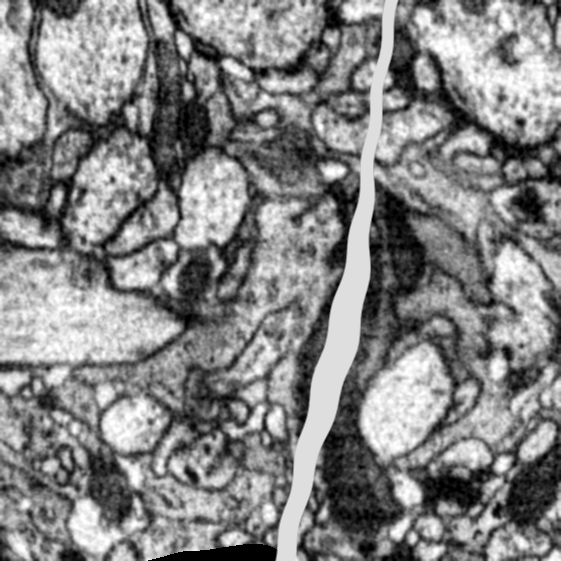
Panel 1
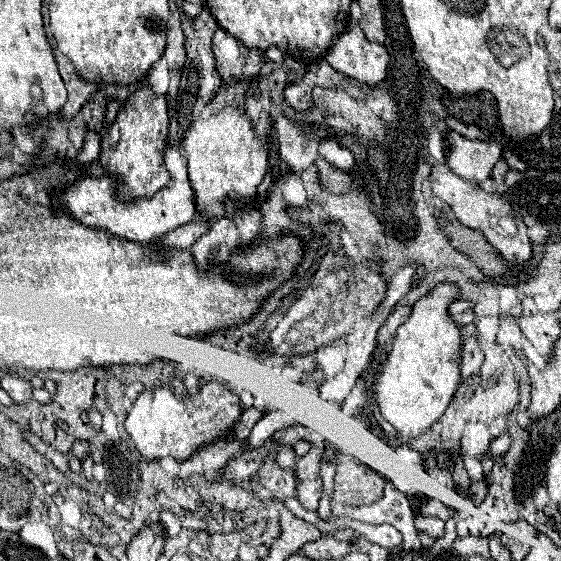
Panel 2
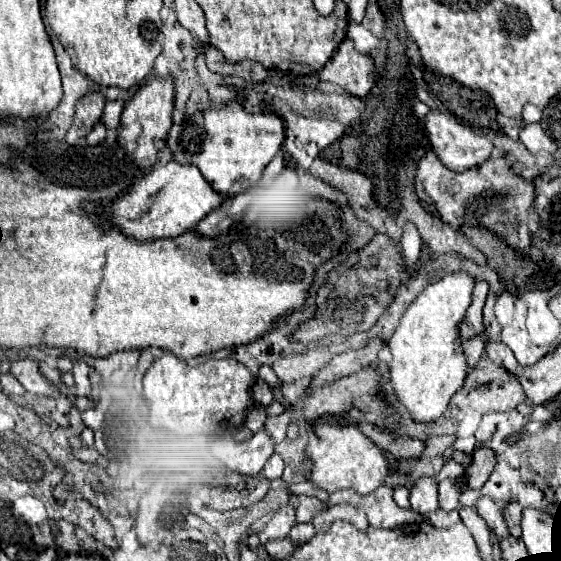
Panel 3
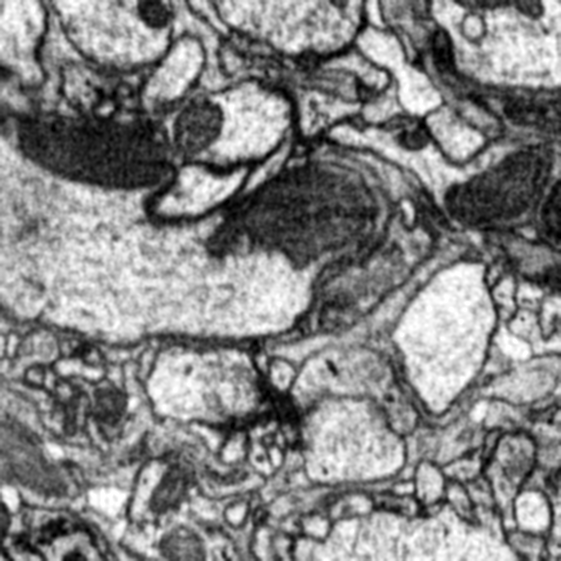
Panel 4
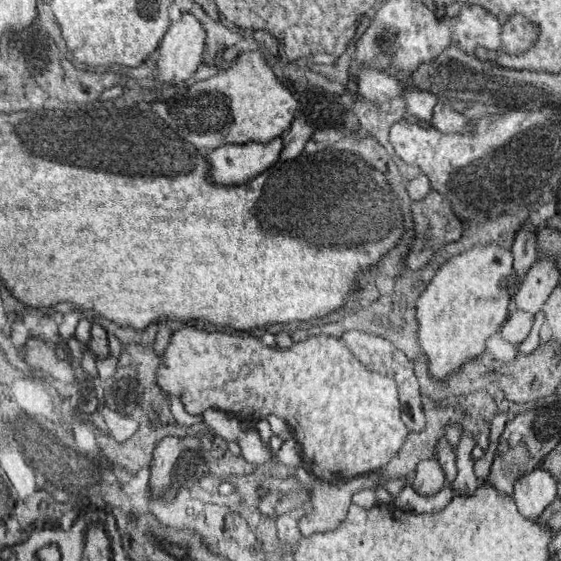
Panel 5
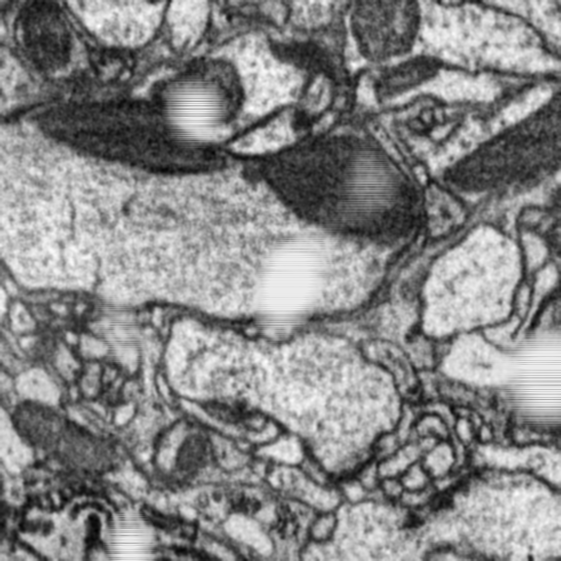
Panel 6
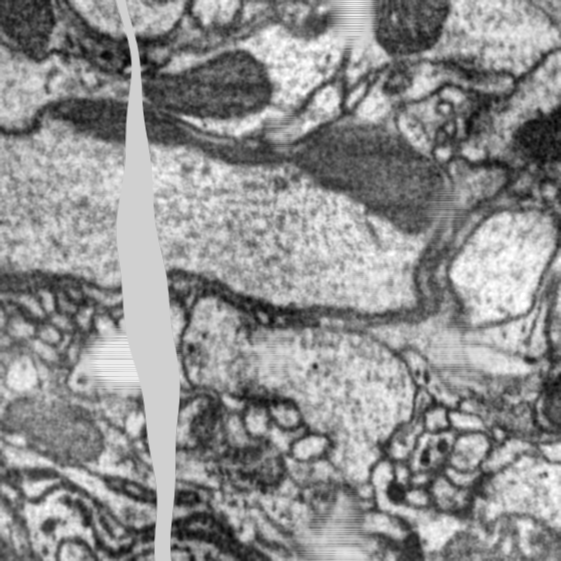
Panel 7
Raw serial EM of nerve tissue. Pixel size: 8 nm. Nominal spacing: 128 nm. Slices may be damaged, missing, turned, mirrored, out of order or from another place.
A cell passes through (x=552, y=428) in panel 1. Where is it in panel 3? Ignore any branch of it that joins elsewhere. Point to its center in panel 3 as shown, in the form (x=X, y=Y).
(x=541, y=382)

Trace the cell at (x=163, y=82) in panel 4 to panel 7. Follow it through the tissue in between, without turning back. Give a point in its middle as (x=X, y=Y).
(x=217, y=4)

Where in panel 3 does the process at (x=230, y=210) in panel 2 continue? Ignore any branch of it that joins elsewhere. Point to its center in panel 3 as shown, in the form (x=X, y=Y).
(x=232, y=146)

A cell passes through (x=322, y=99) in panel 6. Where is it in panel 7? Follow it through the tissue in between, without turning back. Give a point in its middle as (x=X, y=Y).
(x=409, y=15)

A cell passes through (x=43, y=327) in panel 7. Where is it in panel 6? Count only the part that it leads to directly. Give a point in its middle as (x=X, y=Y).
(x=91, y=349)

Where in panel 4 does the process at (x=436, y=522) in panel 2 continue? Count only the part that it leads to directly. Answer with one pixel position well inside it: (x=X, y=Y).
(x=431, y=485)

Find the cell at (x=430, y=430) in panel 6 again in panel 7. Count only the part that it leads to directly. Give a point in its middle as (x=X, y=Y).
(x=436, y=419)

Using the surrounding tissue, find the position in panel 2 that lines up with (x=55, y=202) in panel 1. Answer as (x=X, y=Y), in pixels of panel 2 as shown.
(x=76, y=189)

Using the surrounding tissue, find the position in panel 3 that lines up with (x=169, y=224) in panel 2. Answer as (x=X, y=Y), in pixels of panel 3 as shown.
(x=174, y=230)

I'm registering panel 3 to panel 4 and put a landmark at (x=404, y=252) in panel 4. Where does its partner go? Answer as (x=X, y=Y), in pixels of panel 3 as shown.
(x=411, y=255)

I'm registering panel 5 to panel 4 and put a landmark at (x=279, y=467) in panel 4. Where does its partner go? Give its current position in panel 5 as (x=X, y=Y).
(x=278, y=466)

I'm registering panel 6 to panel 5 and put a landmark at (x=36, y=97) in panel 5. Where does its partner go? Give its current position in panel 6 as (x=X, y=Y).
(x=44, y=94)

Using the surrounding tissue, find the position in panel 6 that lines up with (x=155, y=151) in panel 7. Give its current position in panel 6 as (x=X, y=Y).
(x=139, y=154)

